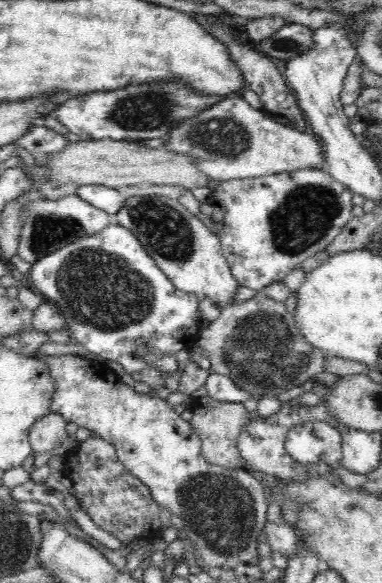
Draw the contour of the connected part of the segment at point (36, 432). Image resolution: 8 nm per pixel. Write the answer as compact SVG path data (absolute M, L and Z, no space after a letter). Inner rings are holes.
M49 412L46 416L40 417L29 430L31 454L35 457L39 453L59 447L68 436L68 425L61 414Z

